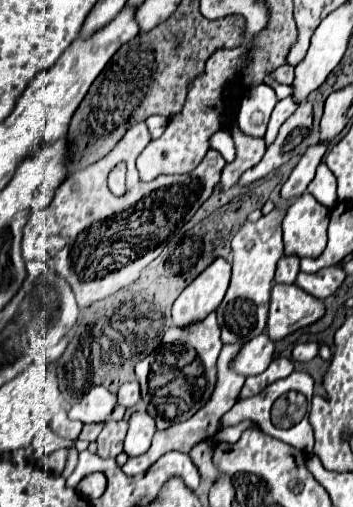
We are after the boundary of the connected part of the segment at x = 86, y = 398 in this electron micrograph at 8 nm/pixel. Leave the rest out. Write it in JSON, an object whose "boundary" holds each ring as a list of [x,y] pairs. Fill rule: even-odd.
{"boundary":[[[103,385],[89,389],[71,409],[69,409],[69,417],[71,419],[79,419],[83,423],[93,423],[93,421],[107,421],[109,413],[115,407],[115,395],[109,393]]]}

